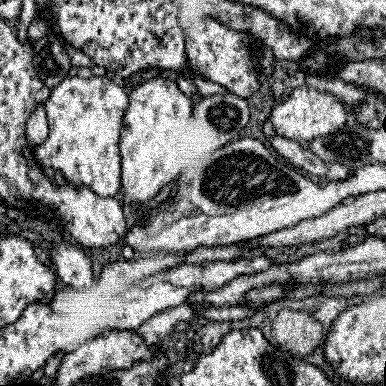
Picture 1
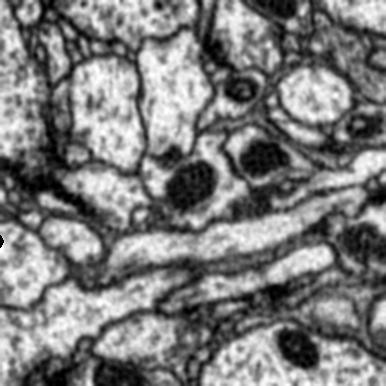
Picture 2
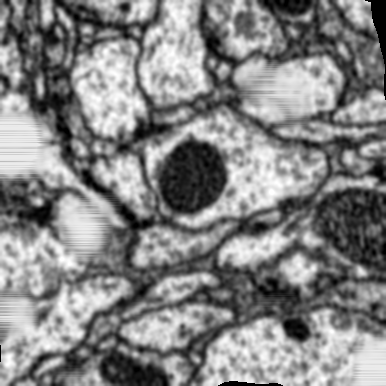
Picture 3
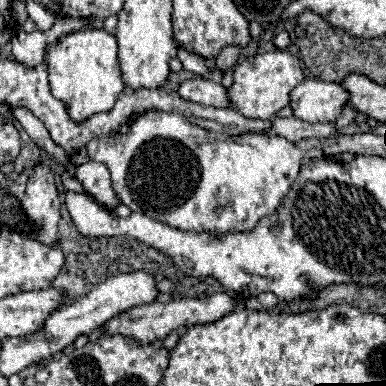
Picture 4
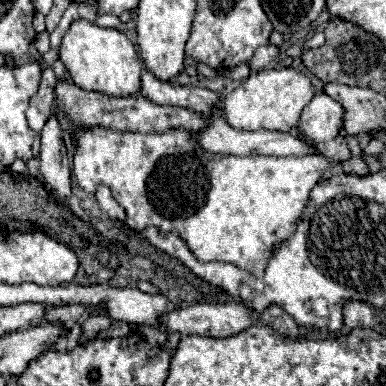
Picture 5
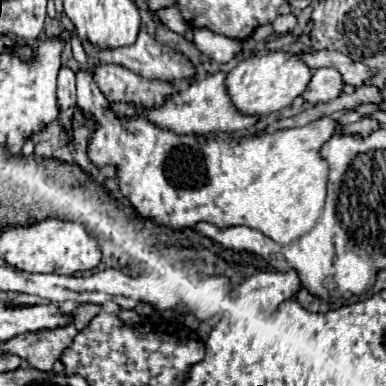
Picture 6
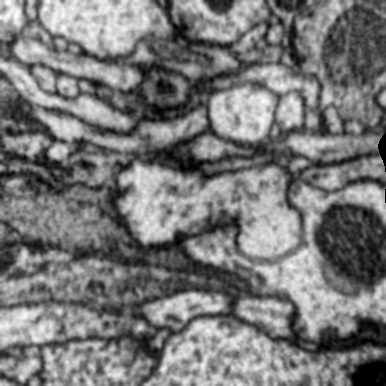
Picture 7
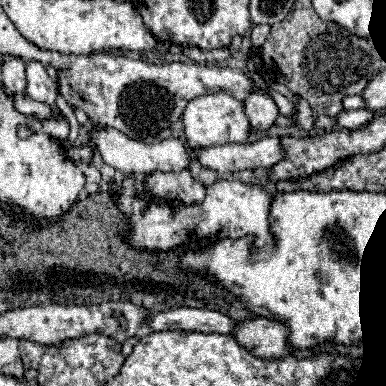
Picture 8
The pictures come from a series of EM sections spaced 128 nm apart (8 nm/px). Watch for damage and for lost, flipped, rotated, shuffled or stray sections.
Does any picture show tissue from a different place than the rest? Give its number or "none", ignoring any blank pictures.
none

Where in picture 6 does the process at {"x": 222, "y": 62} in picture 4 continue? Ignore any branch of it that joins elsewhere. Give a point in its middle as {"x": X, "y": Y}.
{"x": 284, "y": 25}

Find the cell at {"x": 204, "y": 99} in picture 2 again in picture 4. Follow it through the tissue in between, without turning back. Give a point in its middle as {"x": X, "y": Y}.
{"x": 145, "y": 31}

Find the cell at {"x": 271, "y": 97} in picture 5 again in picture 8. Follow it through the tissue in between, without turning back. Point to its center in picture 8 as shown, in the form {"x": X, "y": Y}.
{"x": 217, "y": 118}

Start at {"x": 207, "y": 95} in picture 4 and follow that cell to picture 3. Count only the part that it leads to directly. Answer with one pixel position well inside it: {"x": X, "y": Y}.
{"x": 266, "y": 110}

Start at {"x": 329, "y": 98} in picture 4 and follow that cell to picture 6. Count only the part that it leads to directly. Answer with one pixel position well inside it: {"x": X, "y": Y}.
{"x": 326, "y": 88}

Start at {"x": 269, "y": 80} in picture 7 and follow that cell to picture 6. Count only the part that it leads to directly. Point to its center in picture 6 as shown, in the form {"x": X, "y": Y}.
{"x": 356, "y": 73}

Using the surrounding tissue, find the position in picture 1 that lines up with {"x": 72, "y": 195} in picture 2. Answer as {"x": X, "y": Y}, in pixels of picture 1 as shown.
{"x": 58, "y": 208}

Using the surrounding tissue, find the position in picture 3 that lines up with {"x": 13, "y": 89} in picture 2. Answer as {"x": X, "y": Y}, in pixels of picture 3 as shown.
{"x": 15, "y": 83}

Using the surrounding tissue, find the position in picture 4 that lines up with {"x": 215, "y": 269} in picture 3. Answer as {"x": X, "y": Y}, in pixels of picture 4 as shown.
{"x": 193, "y": 268}

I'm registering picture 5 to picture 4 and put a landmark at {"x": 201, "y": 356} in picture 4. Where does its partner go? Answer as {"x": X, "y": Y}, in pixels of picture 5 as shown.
{"x": 209, "y": 367}

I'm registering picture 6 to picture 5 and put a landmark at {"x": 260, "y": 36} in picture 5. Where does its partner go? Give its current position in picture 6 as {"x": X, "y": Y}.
{"x": 273, "y": 14}

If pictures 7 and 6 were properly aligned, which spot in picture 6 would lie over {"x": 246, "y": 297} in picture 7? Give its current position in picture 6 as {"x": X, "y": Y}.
{"x": 275, "y": 277}

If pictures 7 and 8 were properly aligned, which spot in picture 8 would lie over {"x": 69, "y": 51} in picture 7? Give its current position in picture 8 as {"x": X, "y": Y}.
{"x": 47, "y": 67}

